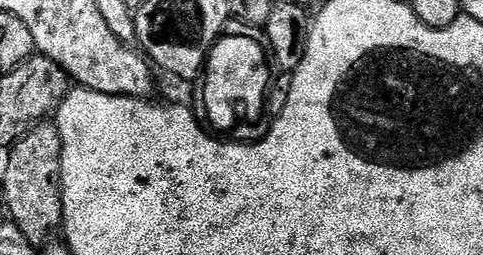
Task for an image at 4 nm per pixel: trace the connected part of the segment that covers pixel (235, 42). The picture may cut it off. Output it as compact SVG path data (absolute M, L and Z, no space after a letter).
M226 34L214 43L202 76L202 100L209 120L207 123L215 131L232 129L238 122L236 116L248 122L262 116L272 80L268 68L270 64L265 47L250 36Z

